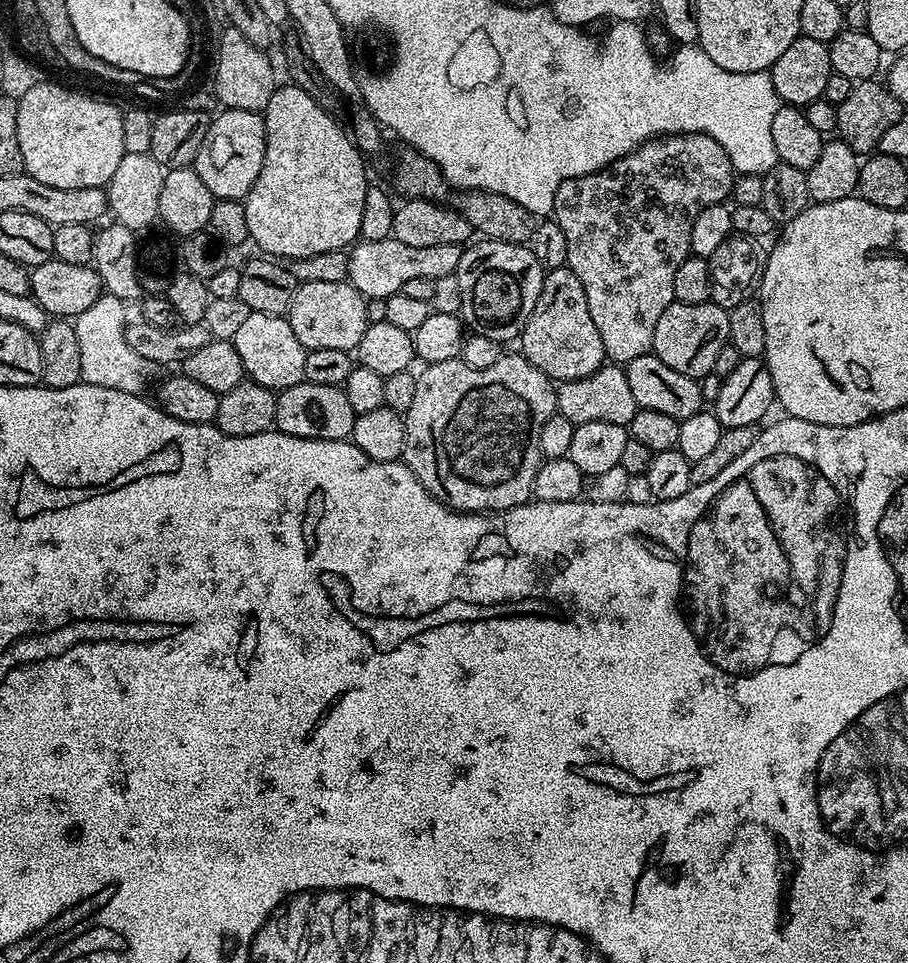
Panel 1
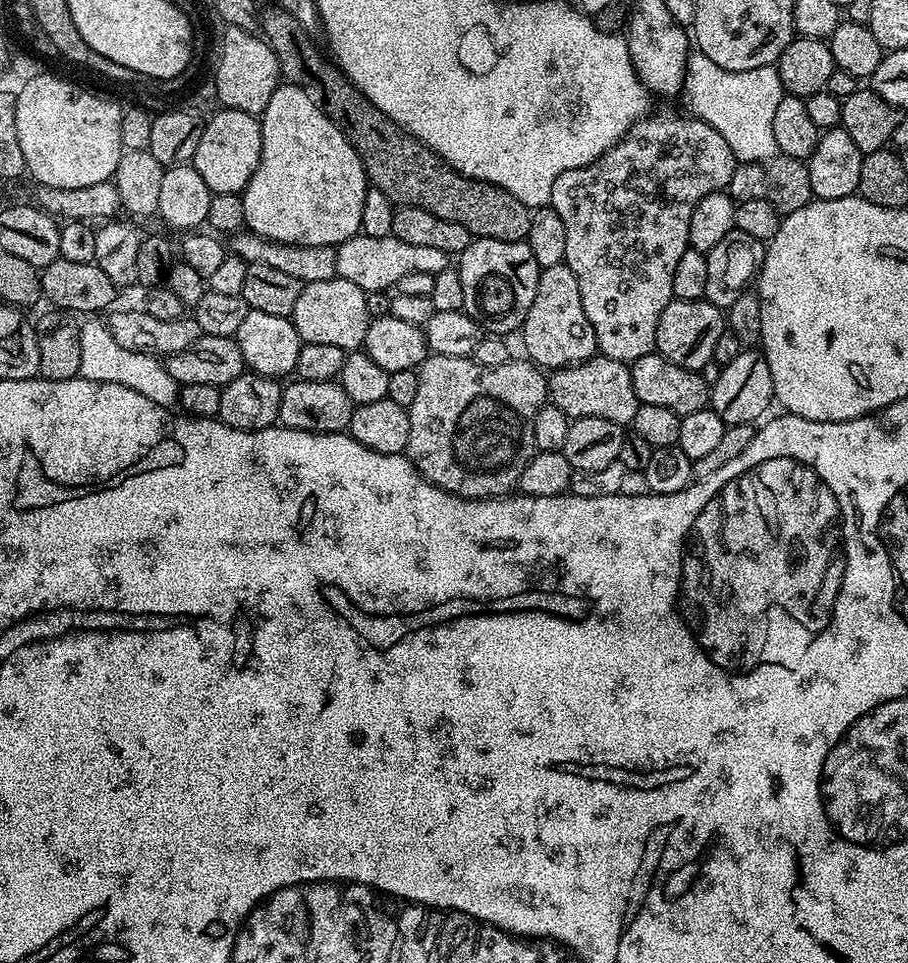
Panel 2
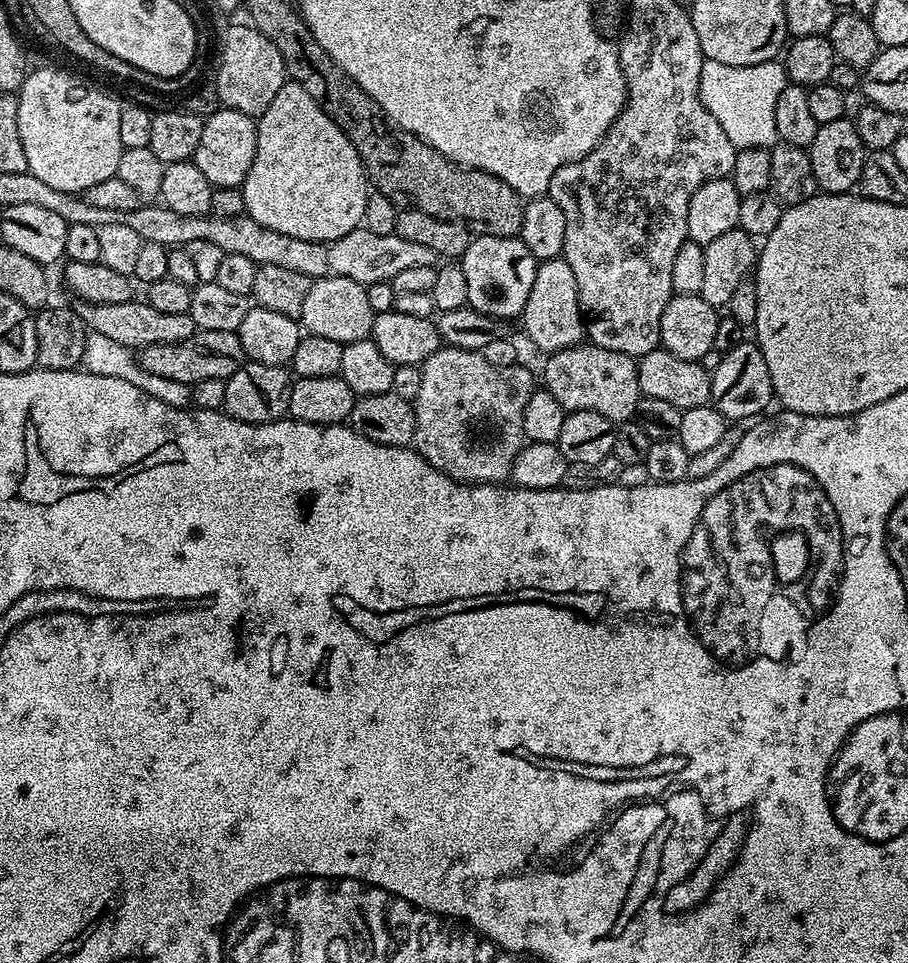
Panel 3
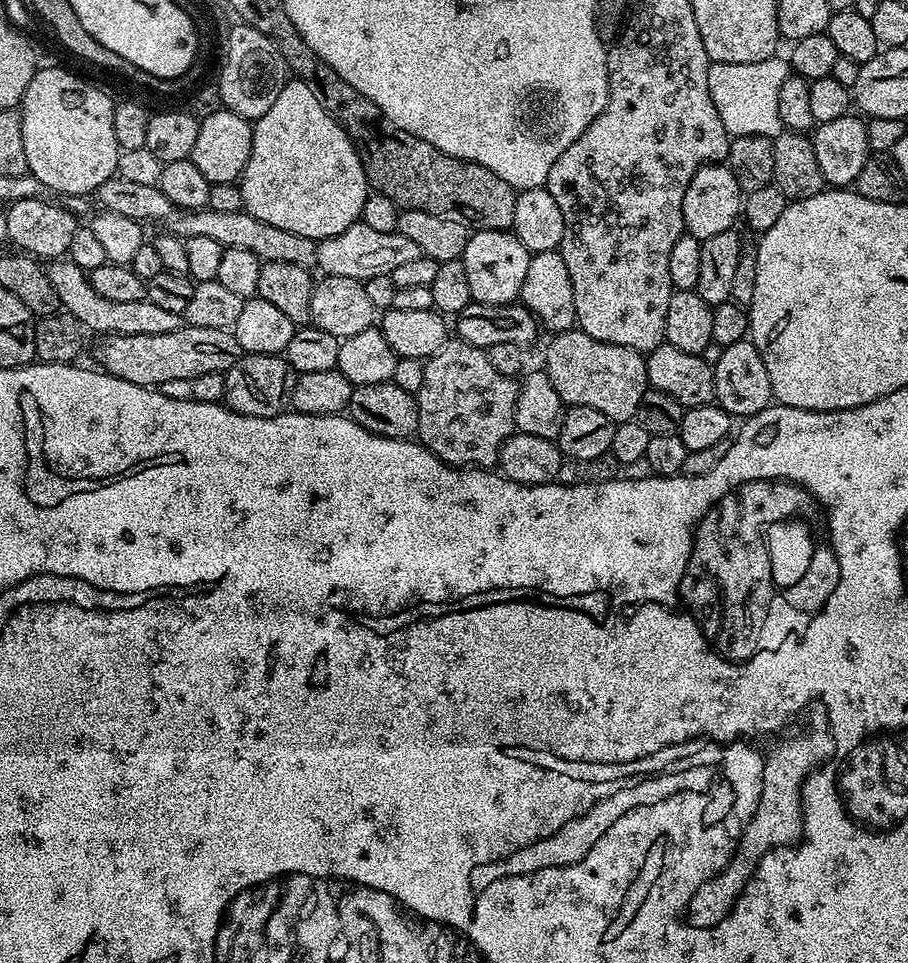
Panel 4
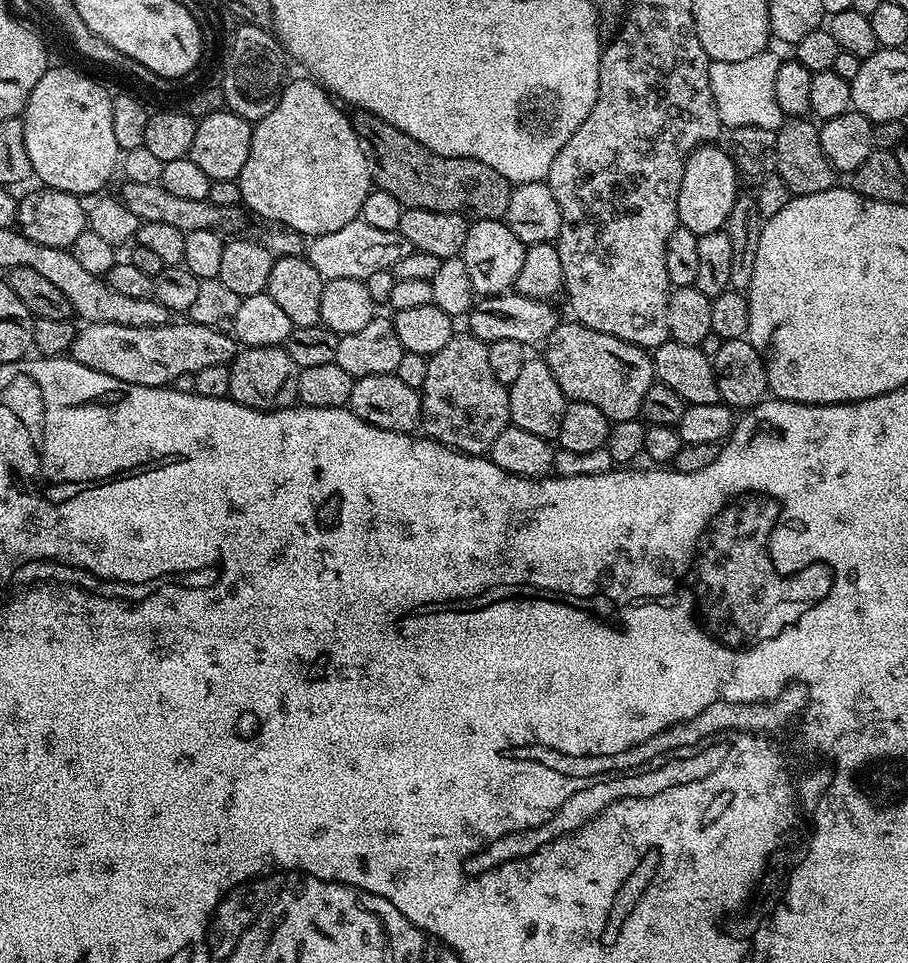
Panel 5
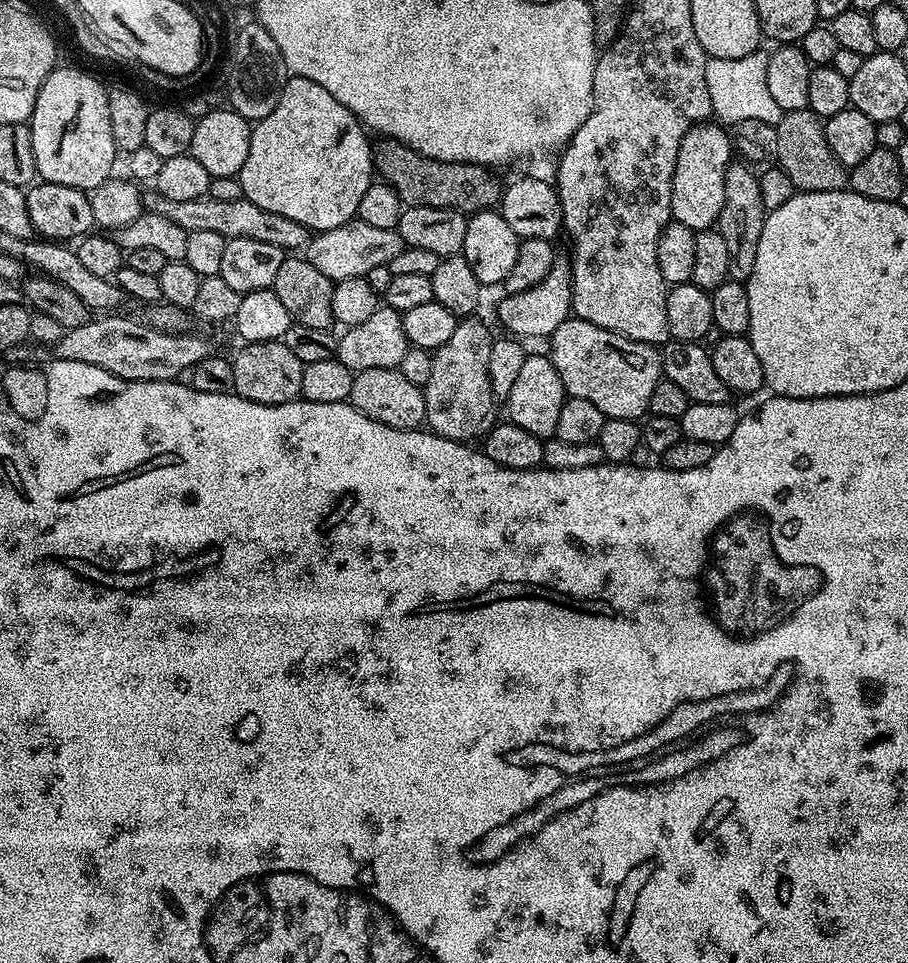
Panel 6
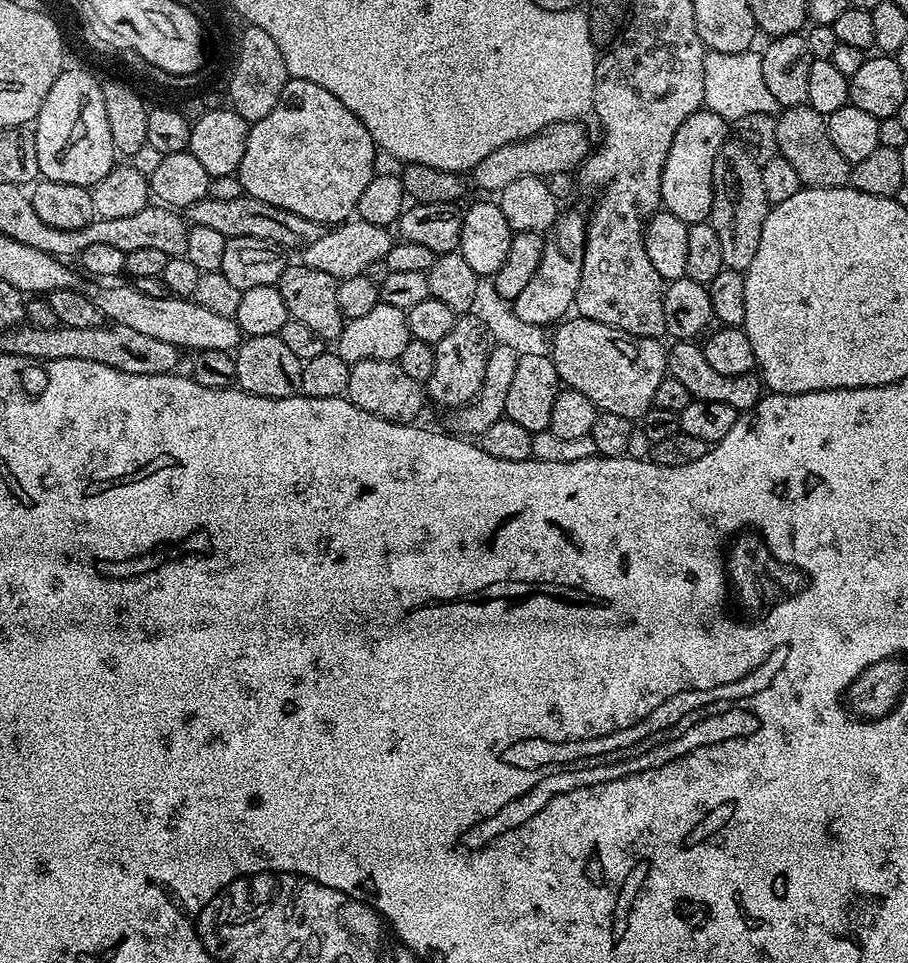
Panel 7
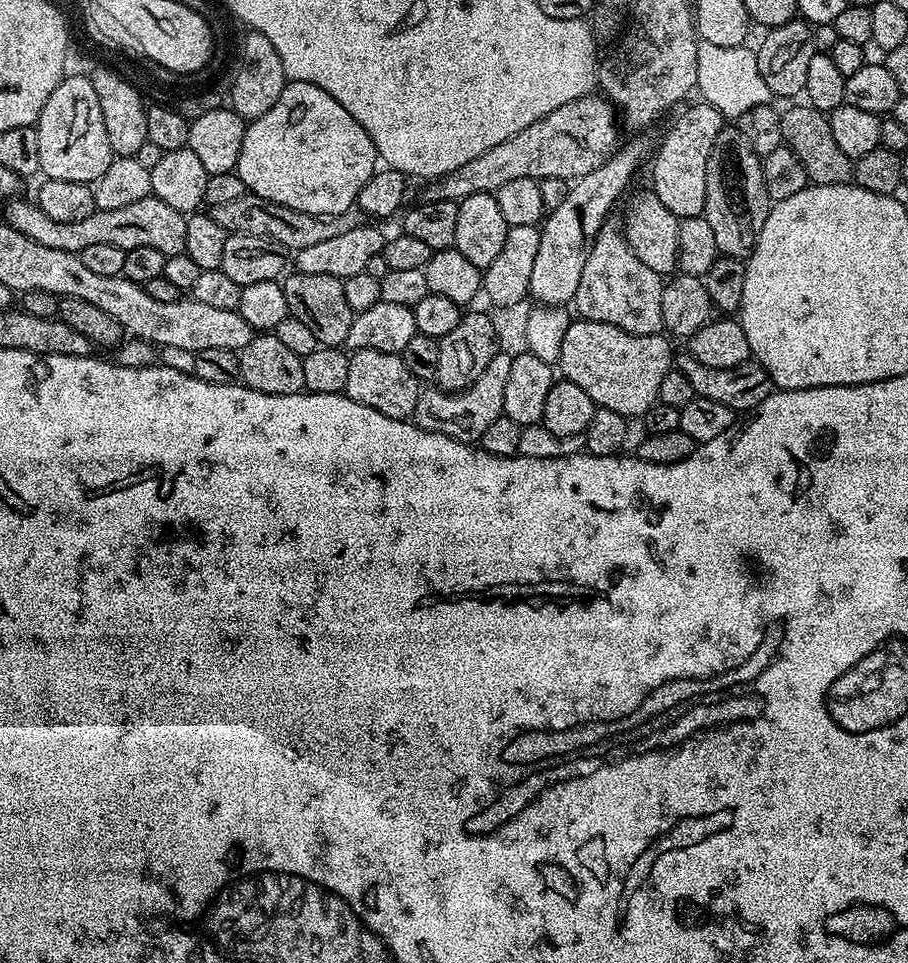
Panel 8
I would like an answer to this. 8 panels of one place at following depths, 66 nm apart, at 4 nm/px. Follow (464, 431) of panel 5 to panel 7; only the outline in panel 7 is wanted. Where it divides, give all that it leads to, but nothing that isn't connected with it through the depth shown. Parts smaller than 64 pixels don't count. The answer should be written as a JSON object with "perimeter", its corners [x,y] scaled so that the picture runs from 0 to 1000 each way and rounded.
{"perimeter":[[[511,326],[500,334],[500,343],[478,358],[478,388],[474,388],[469,400],[469,411],[488,426],[501,426],[519,420],[529,410],[529,402],[535,388],[540,348],[528,326]]]}

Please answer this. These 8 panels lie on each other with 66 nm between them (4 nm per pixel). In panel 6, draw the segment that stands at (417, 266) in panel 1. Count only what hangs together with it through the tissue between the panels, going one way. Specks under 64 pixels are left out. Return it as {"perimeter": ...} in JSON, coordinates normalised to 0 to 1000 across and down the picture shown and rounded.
{"perimeter":[[[390,227],[384,233],[372,235],[368,239],[347,242],[337,254],[337,269],[347,278],[355,280],[359,289],[367,293],[381,289],[404,288],[412,276],[430,273],[447,256],[445,249],[435,237],[421,239],[416,235],[403,235],[403,231]]]}

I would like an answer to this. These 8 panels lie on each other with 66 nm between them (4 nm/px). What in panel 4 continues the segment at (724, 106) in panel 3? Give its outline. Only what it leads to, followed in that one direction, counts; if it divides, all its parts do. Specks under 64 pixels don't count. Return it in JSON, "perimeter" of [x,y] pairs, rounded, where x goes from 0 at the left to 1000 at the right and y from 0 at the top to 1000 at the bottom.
{"perimeter":[[[854,57],[839,64],[785,65],[781,70],[782,102],[786,102],[786,110],[791,110],[791,118],[803,142],[841,140],[854,143],[859,140],[861,130],[857,123],[857,93],[870,77],[869,63],[859,61],[858,57]]]}

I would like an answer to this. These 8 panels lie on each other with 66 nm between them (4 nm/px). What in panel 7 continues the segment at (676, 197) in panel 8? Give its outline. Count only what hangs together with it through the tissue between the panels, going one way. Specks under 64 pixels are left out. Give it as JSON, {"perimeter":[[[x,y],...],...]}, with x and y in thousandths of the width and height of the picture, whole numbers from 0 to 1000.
{"perimeter":[[[779,114],[760,118],[760,123],[747,131],[747,139],[742,139],[742,147],[738,147],[738,158],[733,160],[733,172],[729,172],[727,211],[742,226],[751,226],[753,233],[774,233],[783,225],[786,164],[791,164],[791,156],[795,156],[803,141],[803,126]]]}

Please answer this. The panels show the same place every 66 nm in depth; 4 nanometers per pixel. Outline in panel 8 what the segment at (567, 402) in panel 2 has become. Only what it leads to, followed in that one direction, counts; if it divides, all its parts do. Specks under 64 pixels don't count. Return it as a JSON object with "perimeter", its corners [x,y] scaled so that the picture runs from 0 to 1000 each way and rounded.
{"perimeter":[[[634,330],[627,335],[623,347],[619,350],[615,386],[620,394],[632,397],[632,401],[645,405],[645,409],[650,409],[657,424],[676,426],[687,433],[709,432],[711,426],[716,426],[716,422],[726,416],[729,393],[733,393],[733,388],[742,382],[742,370],[740,374],[740,361],[736,356],[737,350],[731,347],[704,349],[694,347],[681,339]]]}

